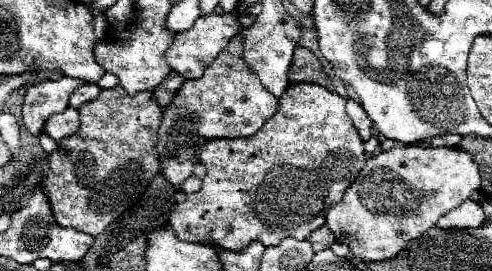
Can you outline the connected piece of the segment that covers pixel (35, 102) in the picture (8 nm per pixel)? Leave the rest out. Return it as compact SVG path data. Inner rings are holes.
M62 76L60 80L46 80L30 86L22 106L24 126L28 128L28 132L42 132L46 120L52 114L60 114L68 108L70 94L80 86L84 86L84 80L66 76Z

